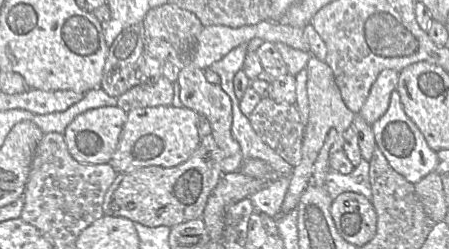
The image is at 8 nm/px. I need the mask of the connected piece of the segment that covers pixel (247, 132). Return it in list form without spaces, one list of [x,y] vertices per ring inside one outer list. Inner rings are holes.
[[[230,97],[232,103],[233,138],[240,146],[244,160],[261,159],[269,164],[273,172],[279,175],[290,175],[293,167],[272,150],[254,131],[248,116],[244,115],[239,107],[239,99]]]

